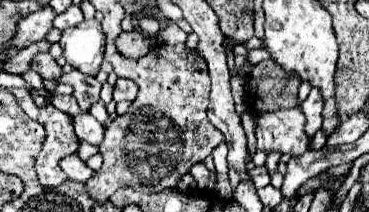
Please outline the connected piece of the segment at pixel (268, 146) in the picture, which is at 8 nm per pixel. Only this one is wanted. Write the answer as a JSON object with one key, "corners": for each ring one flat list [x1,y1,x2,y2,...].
{"corners":[[289,108,289,110,277,110,277,112,255,112,247,110,255,118,255,136,257,136,257,150,263,152,273,152,279,150,281,154,291,154,291,156,301,156,303,152,309,150,309,138,305,136,305,116,299,108]]}

